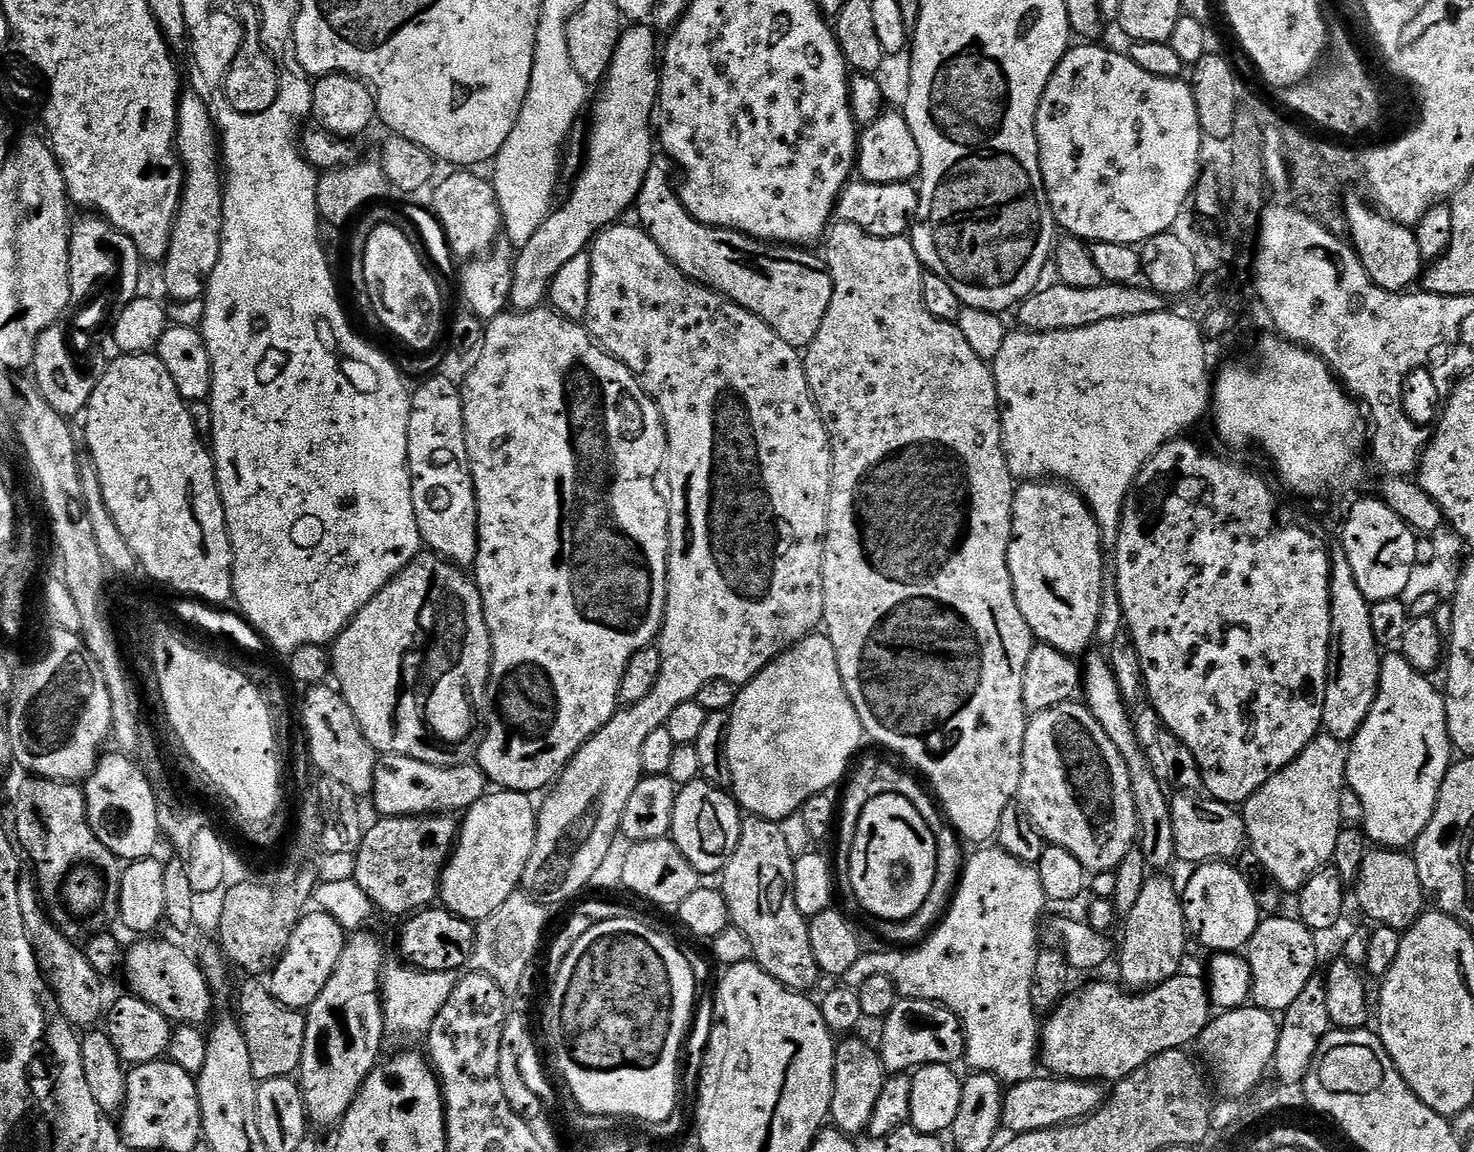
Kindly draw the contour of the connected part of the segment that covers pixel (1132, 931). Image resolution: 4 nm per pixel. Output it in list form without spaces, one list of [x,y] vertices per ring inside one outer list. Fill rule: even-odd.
[[[1164,874],[1147,877],[1138,902],[1134,903],[1134,908],[1123,917],[1122,924],[1123,922],[1124,937],[1118,940],[1119,979],[1129,989],[1147,990],[1181,971],[1180,963],[1184,960],[1190,933],[1188,923],[1184,920],[1181,893],[1177,885],[1175,888]]]

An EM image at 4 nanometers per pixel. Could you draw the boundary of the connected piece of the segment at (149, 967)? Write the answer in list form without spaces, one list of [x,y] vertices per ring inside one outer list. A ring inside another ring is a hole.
[[[140,938],[132,949],[127,949],[123,957],[123,971],[128,971],[128,984],[131,995],[146,1001],[149,1006],[158,1009],[162,1015],[168,1017],[177,1025],[191,1024],[193,1026],[204,1026],[213,1019],[212,1016],[212,992],[210,981],[205,976],[203,969],[195,959],[191,960],[182,949],[168,940],[152,940],[156,938]]]

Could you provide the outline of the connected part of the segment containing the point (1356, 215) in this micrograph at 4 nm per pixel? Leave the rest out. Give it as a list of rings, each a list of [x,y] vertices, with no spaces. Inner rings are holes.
[[[1348,196],[1344,209],[1348,215],[1348,236],[1356,250],[1366,274],[1382,290],[1387,292],[1404,292],[1411,289],[1412,284],[1421,279],[1422,259],[1419,254],[1415,231],[1407,224],[1399,224],[1389,220],[1383,212],[1377,210],[1371,203],[1359,200],[1356,196]]]

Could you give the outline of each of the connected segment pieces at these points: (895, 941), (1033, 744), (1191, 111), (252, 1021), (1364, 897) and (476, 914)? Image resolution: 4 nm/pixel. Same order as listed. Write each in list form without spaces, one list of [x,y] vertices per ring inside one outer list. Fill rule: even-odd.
[[[923,783],[920,784],[914,785],[913,788],[911,786],[905,787],[904,796],[914,806],[914,810],[918,810],[918,814],[922,814],[926,826],[930,826],[930,830],[934,834],[934,842],[936,843],[936,873],[934,874],[934,882],[936,884],[930,886],[930,894],[926,894],[926,902],[922,902],[922,906],[918,906],[918,910],[910,918],[897,921],[879,921],[878,927],[880,927],[881,934],[892,943],[889,944],[892,946],[915,945],[917,942],[923,941],[933,931],[934,925],[948,911],[952,897],[956,895],[956,885],[960,883],[966,863],[966,852],[960,849],[960,844],[962,845],[961,837],[952,834],[949,840],[944,840],[944,835],[950,832],[950,825],[942,811],[941,805],[929,793],[929,797],[927,796],[924,793],[925,785]]]
[[[1080,702],[1059,704],[1028,720],[1018,803],[1049,845],[1064,847],[1092,874],[1117,869],[1138,840],[1126,762]]]
[[[1080,42],[1069,47],[1068,52],[1058,62],[1050,82],[1046,82],[1046,90],[1042,94],[1042,102],[1038,106],[1036,115],[1036,137],[1038,138],[1038,150],[1040,151],[1040,169],[1044,179],[1044,189],[1048,195],[1048,205],[1052,208],[1052,217],[1057,225],[1064,228],[1069,237],[1075,237],[1083,242],[1095,242],[1105,244],[1114,242],[1115,244],[1130,244],[1133,246],[1143,245],[1144,241],[1154,238],[1154,234],[1173,231],[1177,226],[1176,219],[1180,216],[1180,211],[1184,208],[1184,203],[1189,203],[1194,189],[1197,187],[1200,176],[1200,140],[1202,133],[1196,122],[1190,122],[1184,128],[1184,132],[1168,132],[1168,127],[1176,120],[1176,115],[1184,108],[1184,100],[1180,95],[1184,95],[1187,105],[1188,116],[1195,118],[1198,114],[1198,107],[1194,104],[1194,94],[1191,83],[1187,79],[1170,77],[1159,77],[1157,74],[1147,73],[1133,62],[1128,54],[1123,51],[1114,52],[1102,47],[1096,42]]]
[[[263,979],[245,980],[245,984],[240,988],[238,1023],[246,1038],[246,1050],[250,1050],[252,1077],[263,1082],[299,1073],[302,1050],[306,1042],[305,1013],[295,1008],[287,1008],[285,1004],[278,1002],[271,987]]]
[[[1379,846],[1368,850],[1354,881],[1354,887],[1356,887],[1356,900],[1360,903],[1361,910],[1373,920],[1373,925],[1376,926],[1384,925],[1407,930],[1426,908],[1426,895],[1415,858],[1404,850]]]
[[[507,790],[489,791],[473,808],[463,813],[462,823],[458,828],[456,847],[448,857],[448,864],[440,876],[440,891],[438,900],[453,916],[465,922],[479,922],[484,920],[506,898],[521,887],[526,870],[526,862],[530,862],[530,854],[534,850],[536,841],[537,805],[532,805],[533,797],[527,792],[509,792]]]

